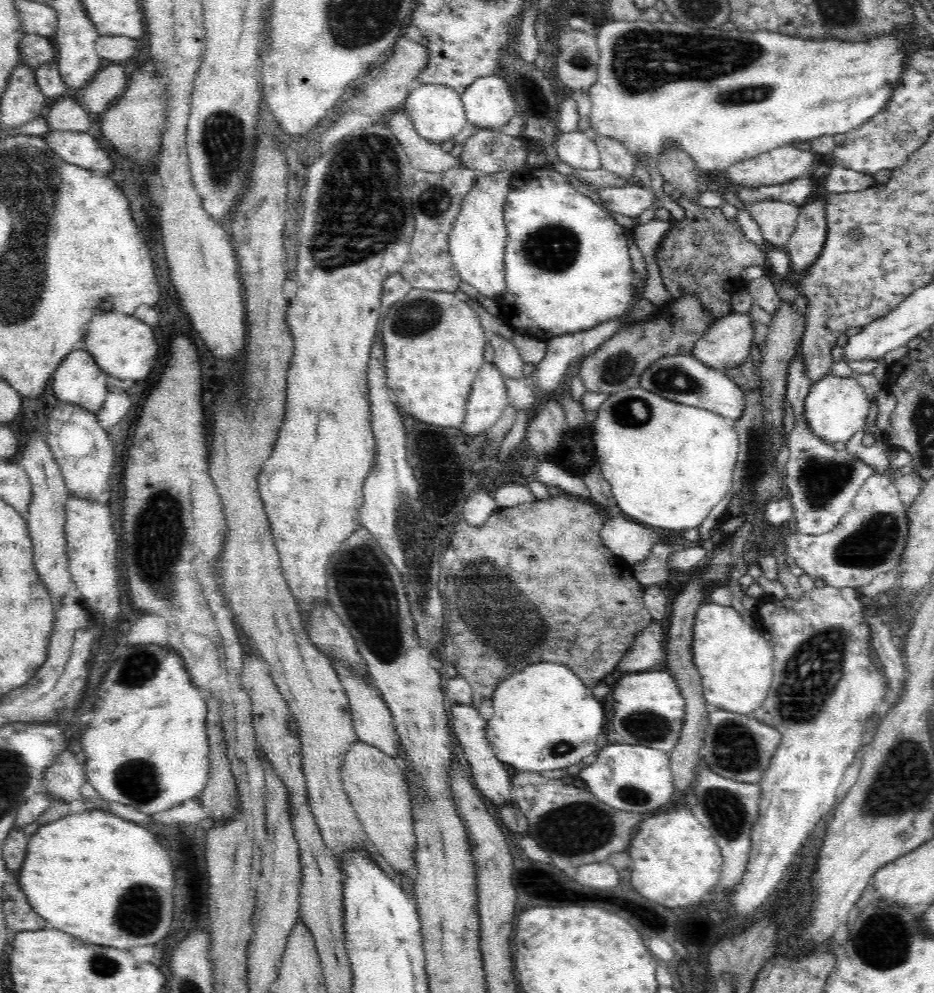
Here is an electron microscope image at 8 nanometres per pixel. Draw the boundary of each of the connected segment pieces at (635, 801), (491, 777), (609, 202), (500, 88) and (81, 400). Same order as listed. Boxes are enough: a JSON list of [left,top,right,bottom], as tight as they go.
[[577,744,675,815],[451,703,514,808],[595,185,656,218],[461,76,518,130],[52,350,108,416]]

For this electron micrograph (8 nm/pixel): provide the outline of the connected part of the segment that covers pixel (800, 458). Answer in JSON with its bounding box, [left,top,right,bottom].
[783,352,877,535]

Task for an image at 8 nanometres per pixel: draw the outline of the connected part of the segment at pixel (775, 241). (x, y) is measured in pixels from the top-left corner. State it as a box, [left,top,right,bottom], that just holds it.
[744,200,798,249]

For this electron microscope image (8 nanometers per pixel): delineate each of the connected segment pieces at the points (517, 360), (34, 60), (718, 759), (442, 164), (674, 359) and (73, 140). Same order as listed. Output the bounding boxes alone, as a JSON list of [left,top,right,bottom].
[[485,332,525,379],[19,34,56,69],[699,710,782,784],[388,110,460,172],[639,354,746,422],[42,130,112,170]]

